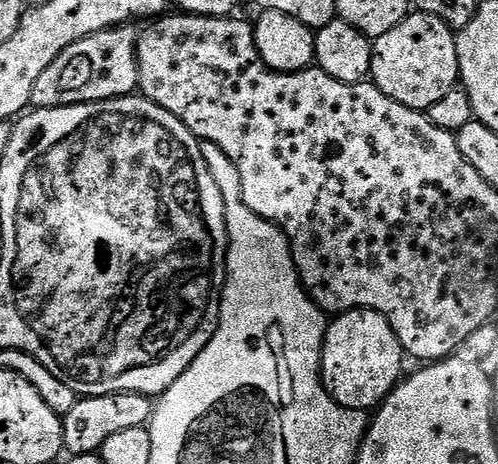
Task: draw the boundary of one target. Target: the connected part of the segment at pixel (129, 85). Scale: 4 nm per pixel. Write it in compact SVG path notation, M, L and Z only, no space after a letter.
M129 24L94 32L94 36L86 36L86 40L70 44L70 48L66 48L66 52L38 76L38 84L32 89L31 105L38 110L53 110L135 95L140 84L136 63L137 37L137 27Z

